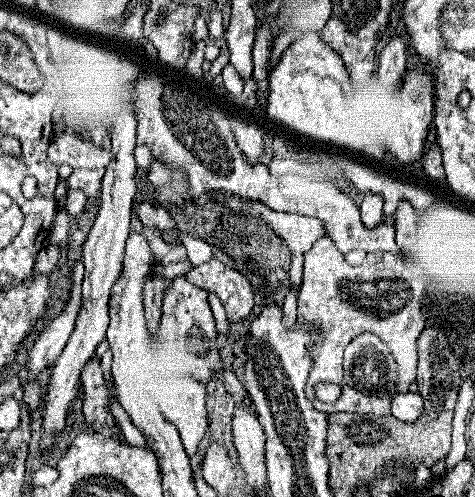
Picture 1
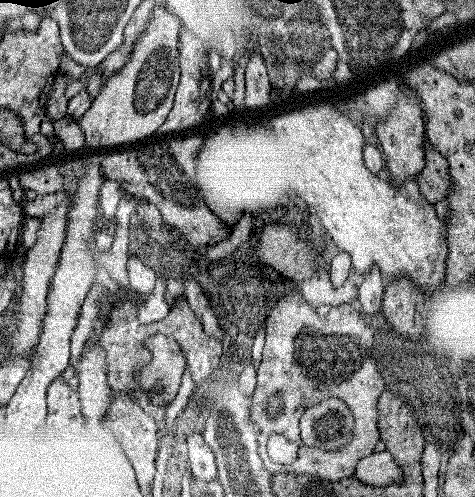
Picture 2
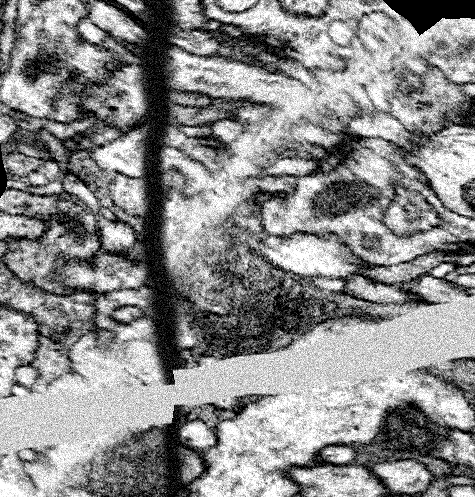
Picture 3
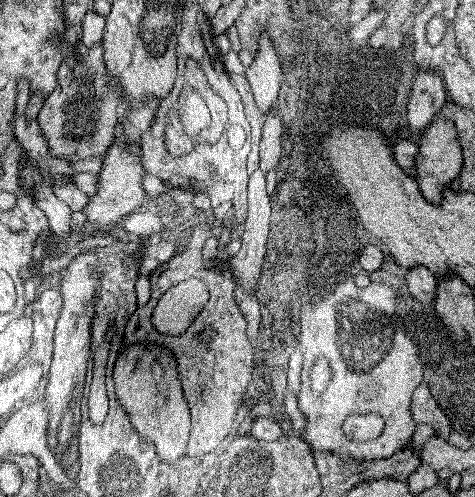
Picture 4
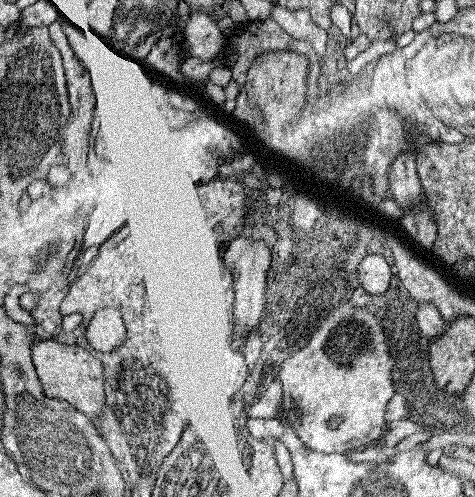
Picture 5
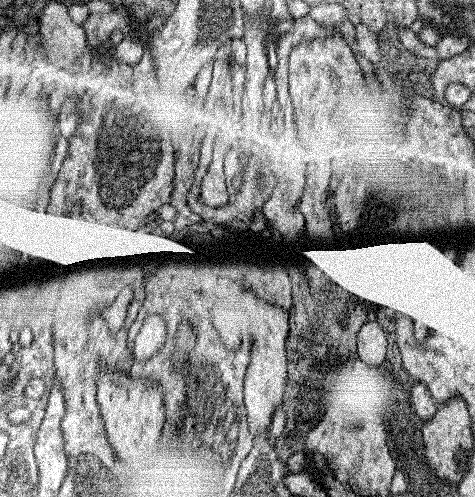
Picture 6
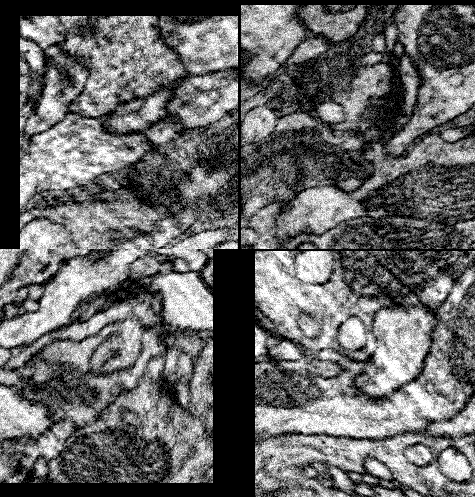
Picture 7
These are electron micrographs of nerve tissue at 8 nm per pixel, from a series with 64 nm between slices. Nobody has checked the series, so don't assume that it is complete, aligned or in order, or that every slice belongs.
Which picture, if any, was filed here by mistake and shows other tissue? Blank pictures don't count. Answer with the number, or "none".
none

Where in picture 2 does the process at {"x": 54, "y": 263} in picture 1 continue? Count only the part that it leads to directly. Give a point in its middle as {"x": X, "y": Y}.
{"x": 7, "y": 288}

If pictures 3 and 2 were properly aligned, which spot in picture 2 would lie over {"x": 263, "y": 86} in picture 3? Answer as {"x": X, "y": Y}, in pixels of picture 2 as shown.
{"x": 46, "y": 266}

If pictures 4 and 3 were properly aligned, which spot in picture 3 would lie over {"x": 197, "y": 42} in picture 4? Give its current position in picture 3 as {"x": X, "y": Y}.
{"x": 474, "y": 236}

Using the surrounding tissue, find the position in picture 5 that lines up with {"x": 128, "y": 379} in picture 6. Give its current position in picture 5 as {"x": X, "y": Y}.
{"x": 54, "y": 339}

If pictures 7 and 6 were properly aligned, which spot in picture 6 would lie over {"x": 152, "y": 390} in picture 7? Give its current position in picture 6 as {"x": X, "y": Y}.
{"x": 164, "y": 207}

